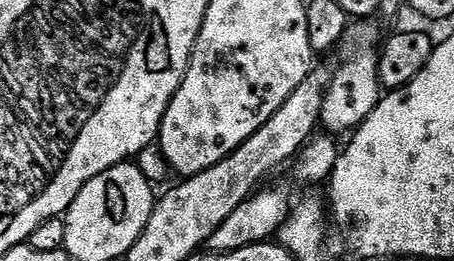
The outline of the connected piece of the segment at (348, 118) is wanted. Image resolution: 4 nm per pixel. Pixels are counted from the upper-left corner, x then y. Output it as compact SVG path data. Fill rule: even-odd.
M358 21L346 32L346 56L343 57L338 72L335 75L333 72L322 101L320 123L323 128L327 127L331 131L327 131L331 136L346 137L357 131L358 126L370 116L372 109L376 109L379 99L384 94L384 88L378 80L380 38L378 39L378 31L372 24L370 21Z

